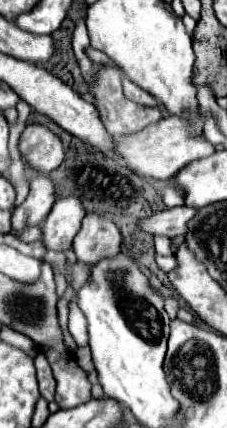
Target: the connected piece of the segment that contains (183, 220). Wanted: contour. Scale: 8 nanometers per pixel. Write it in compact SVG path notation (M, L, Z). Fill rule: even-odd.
M182 205L174 209L164 209L160 213L154 213L152 217L146 217L140 221L140 229L152 235L166 235L166 237L184 237L188 221L194 217L198 209Z

